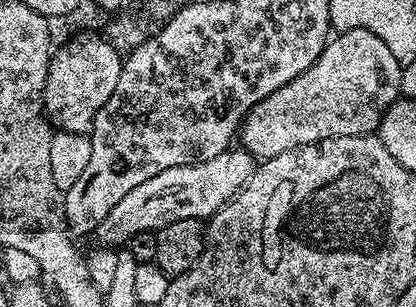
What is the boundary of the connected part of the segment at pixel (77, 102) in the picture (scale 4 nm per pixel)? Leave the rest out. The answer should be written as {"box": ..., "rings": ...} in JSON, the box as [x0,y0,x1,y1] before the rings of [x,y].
{"box":[45,33,123,134],"rings":[[[81,33],[66,45],[58,44],[49,59],[49,74],[45,84],[45,107],[61,120],[66,132],[88,134],[93,128],[93,118],[105,106],[107,99],[119,83],[123,64],[122,54],[105,35]]]}

